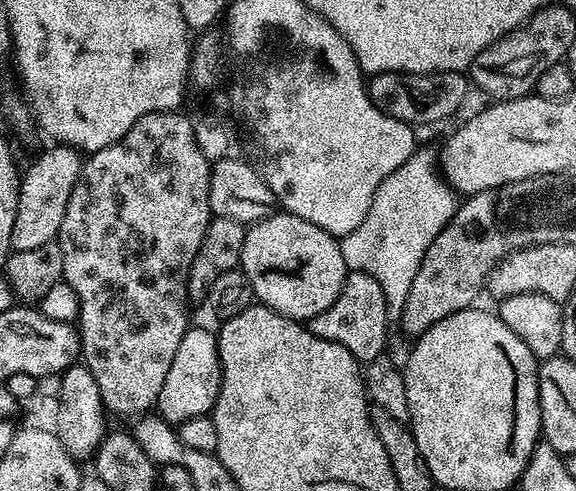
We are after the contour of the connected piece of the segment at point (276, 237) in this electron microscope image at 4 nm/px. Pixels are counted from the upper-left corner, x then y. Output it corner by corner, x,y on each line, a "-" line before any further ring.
273,213
245,230
240,267
263,306
297,321
311,321
322,309
330,309
349,273
337,236
287,213

